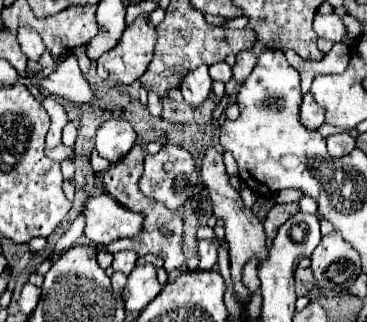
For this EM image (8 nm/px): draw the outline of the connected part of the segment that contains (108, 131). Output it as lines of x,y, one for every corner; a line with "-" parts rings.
108,120
98,128
96,150
112,164
122,160
134,146
136,134
126,120

